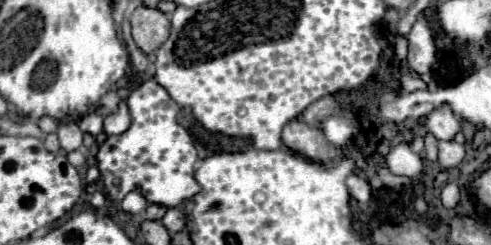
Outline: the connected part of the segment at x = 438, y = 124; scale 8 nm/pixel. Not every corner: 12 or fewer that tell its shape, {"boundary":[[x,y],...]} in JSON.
{"boundary":[[450,106],[432,110],[424,122],[436,140],[452,140],[462,130]]}

